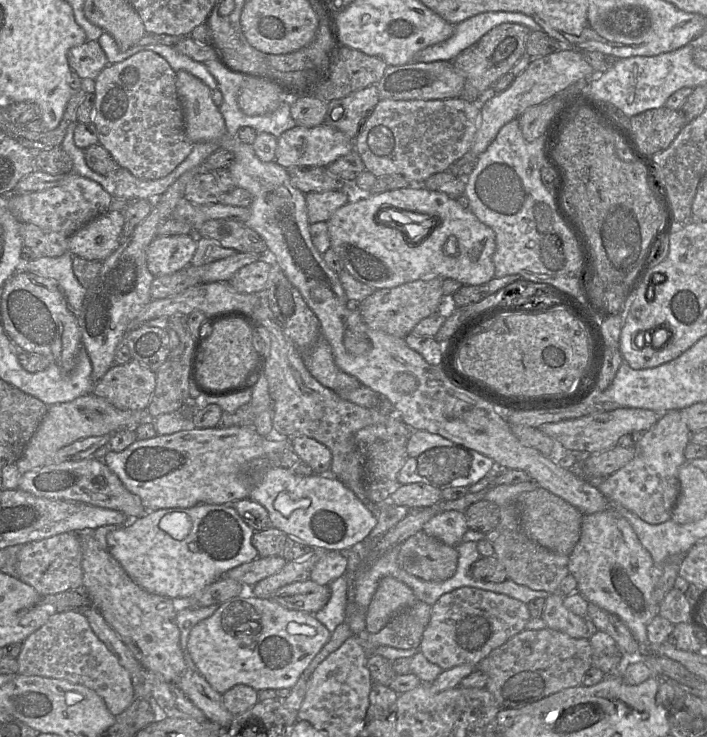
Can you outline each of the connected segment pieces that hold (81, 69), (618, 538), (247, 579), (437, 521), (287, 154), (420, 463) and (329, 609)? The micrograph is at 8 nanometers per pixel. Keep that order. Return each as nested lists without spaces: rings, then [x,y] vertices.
[[[87,40],[72,47],[68,54],[70,68],[82,79],[96,79],[100,72],[109,65],[108,58],[96,40]]]
[[[611,508],[583,515],[580,537],[569,555],[568,568],[577,582],[578,591],[589,603],[619,617],[640,645],[649,646],[647,626],[659,614],[659,604],[653,600],[653,589],[660,577],[660,566],[654,563],[626,518]]]
[[[281,556],[257,557],[225,573],[223,577],[234,579],[249,589],[262,579],[280,571],[287,561]]]
[[[449,510],[434,515],[424,524],[422,531],[449,546],[456,547],[462,542],[462,536],[468,529],[464,512]]]
[[[323,123],[315,127],[296,125],[278,137],[275,161],[284,168],[296,166],[325,166],[354,150],[354,139]]]
[[[432,447],[416,457],[417,473],[427,484],[438,488],[455,486],[454,480],[467,477],[471,467],[471,455],[465,447]]]
[[[345,574],[329,584],[330,598],[314,617],[332,634],[336,627],[346,621],[347,581]]]

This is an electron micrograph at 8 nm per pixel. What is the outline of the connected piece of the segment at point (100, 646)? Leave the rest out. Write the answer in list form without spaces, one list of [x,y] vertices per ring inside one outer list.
[[[78,611],[54,613],[48,621],[22,643],[18,674],[64,679],[95,691],[114,716],[125,711],[135,699],[129,672],[91,629]]]

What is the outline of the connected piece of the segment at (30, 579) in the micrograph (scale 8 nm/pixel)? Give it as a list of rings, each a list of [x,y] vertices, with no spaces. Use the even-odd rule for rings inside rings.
[[[61,533],[22,545],[17,555],[17,573],[21,581],[32,586],[41,596],[83,589],[82,546],[79,533]]]

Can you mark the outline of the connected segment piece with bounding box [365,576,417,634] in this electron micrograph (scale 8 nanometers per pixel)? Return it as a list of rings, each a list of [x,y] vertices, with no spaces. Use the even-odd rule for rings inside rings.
[[[390,576],[382,578],[365,613],[365,630],[379,632],[394,615],[412,606],[416,600],[405,583]]]

